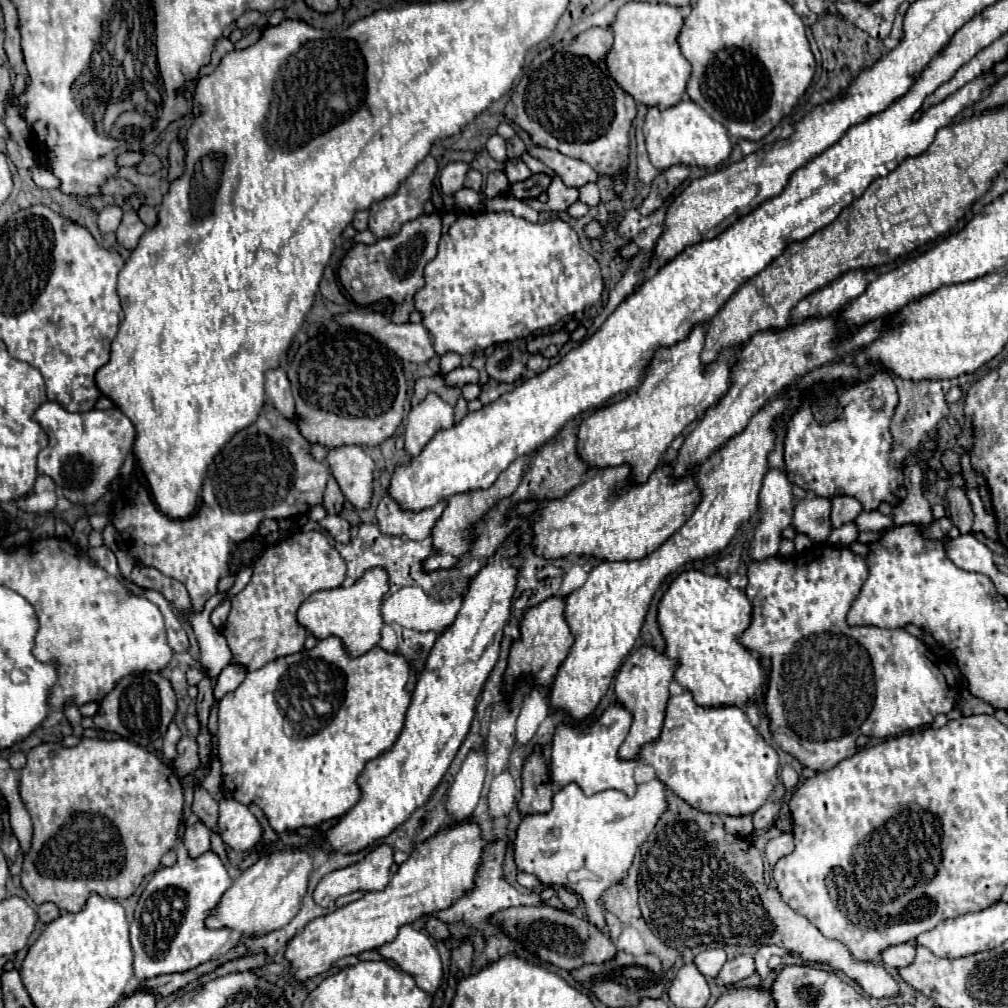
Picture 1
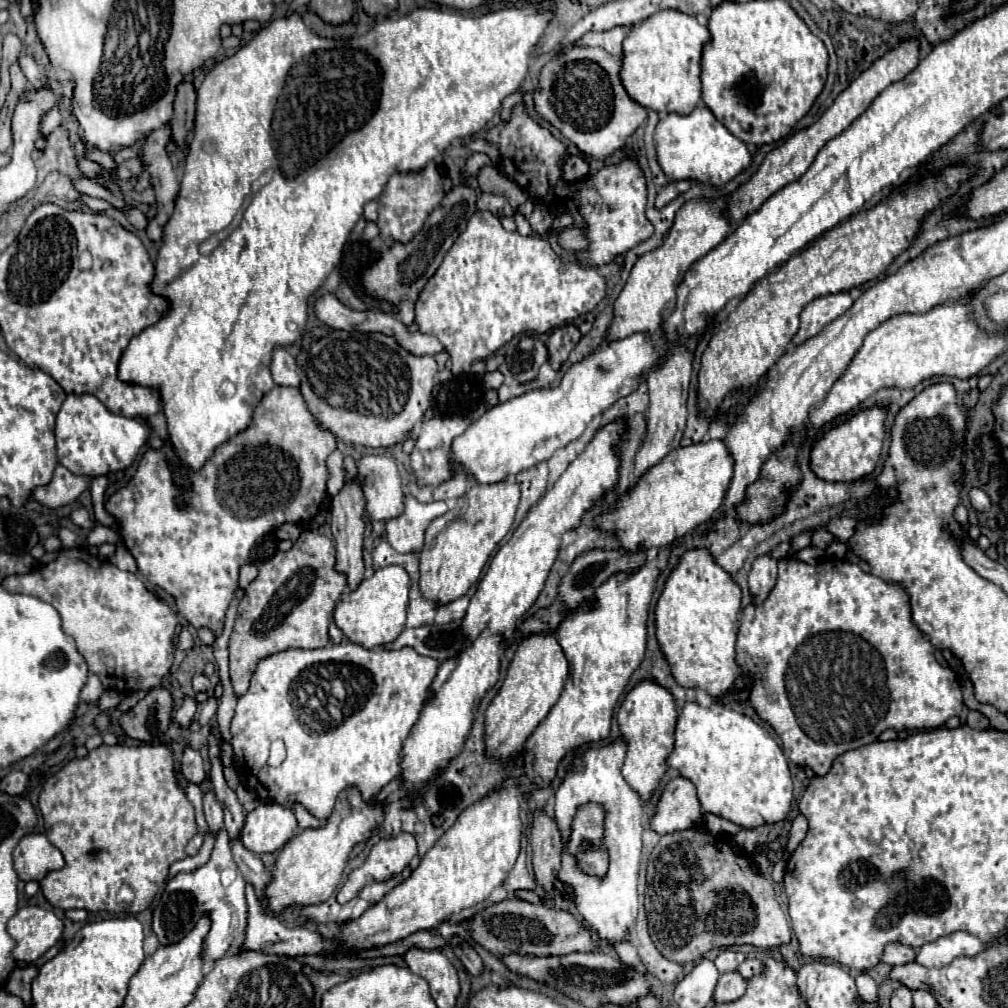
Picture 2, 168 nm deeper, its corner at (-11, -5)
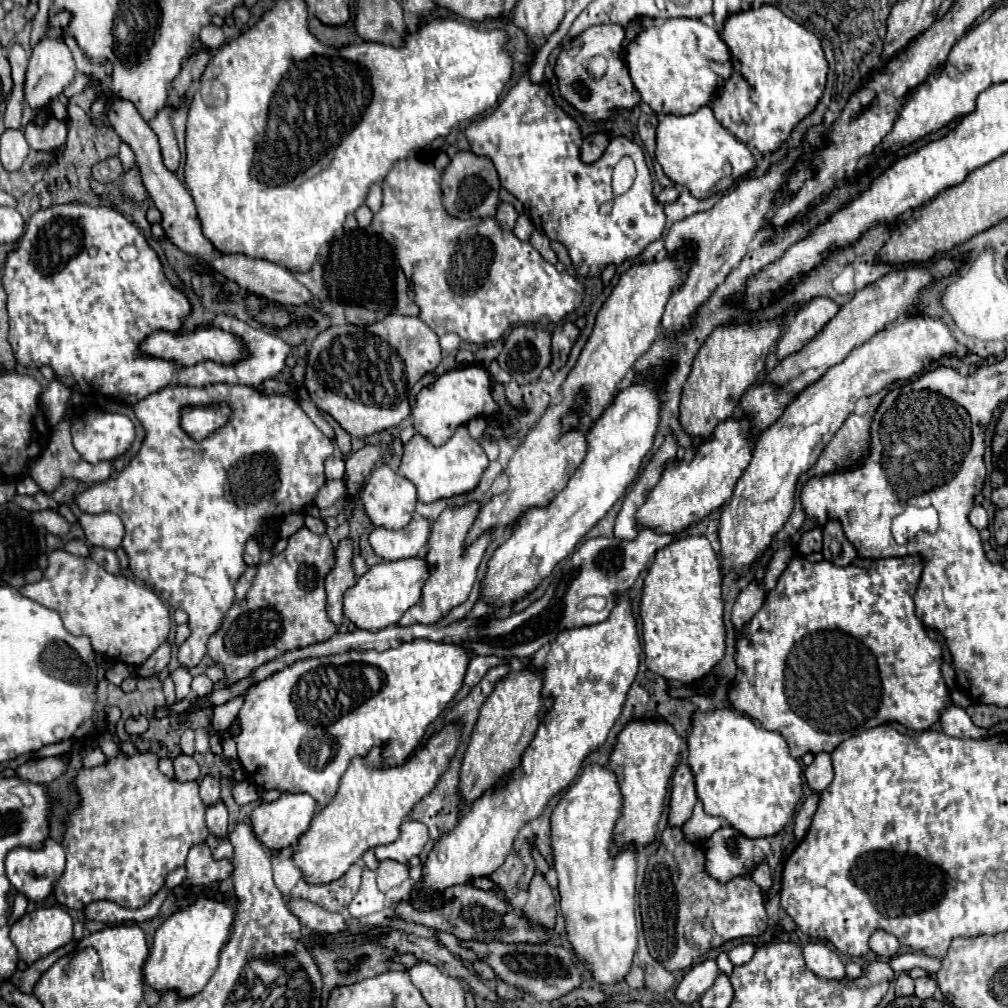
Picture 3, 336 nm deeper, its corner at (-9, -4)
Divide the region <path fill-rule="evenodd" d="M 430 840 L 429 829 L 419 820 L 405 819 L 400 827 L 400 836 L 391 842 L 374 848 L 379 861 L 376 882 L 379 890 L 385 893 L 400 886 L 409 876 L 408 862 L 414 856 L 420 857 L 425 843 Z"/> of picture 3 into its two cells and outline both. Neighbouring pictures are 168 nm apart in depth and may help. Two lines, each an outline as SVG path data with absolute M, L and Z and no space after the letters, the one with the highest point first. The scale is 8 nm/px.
M408 818L400 827L400 836L395 842L377 846L374 851L378 861L388 859L408 864L414 856L420 857L428 840L430 840L429 829L425 824Z
M380 860L376 870L376 882L379 890L385 893L400 886L409 876L410 866L395 860Z

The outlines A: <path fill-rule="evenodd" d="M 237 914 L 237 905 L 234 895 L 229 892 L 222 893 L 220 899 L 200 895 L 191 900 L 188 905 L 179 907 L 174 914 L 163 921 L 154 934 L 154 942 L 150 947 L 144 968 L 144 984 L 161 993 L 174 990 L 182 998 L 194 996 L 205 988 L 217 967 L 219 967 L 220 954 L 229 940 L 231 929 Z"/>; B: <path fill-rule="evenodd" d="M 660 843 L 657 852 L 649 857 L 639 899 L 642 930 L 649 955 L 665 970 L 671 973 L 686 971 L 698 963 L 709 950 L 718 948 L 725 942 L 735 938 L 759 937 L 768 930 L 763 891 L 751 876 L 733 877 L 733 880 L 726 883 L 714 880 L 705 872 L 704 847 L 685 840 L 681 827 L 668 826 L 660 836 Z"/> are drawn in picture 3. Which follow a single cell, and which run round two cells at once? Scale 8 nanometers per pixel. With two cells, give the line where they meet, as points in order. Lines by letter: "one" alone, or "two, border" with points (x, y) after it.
A: one
B: one

